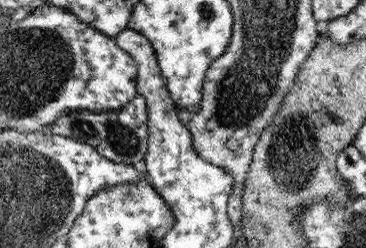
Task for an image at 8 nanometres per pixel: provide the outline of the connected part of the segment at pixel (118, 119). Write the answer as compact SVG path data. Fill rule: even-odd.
M138 94L130 104L125 104L113 112L71 111L66 116L60 117L55 124L47 126L43 132L91 144L103 157L125 165L132 165L144 159L149 151L149 106L146 104L146 98Z

